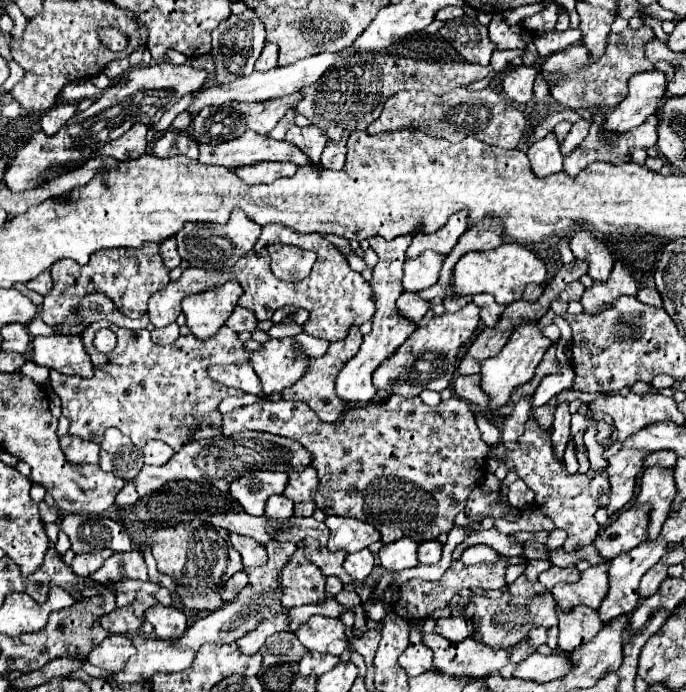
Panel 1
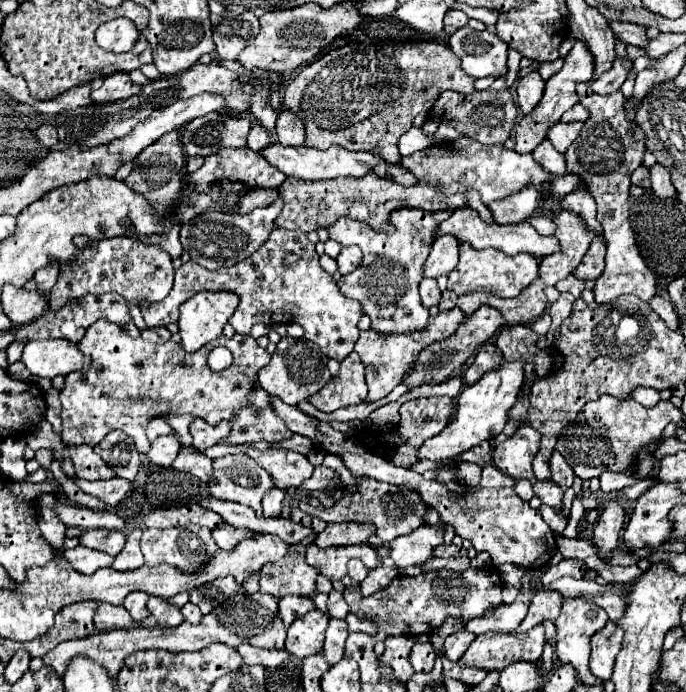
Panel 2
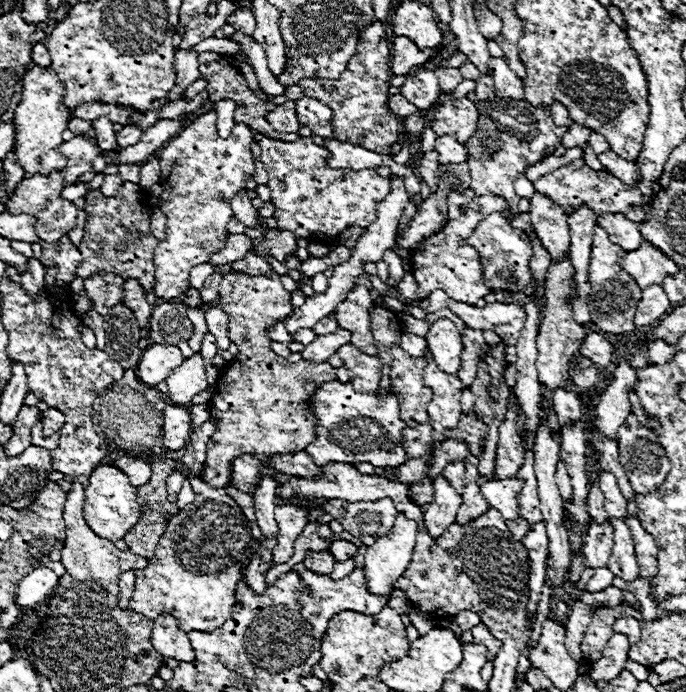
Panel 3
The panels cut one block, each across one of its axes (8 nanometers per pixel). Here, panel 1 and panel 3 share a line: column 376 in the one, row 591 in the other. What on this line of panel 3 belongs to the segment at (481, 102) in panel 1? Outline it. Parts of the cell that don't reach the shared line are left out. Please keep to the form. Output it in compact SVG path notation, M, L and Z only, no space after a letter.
M132 571L123 572L119 576L118 588L120 588L120 594L118 594L118 602L116 606L126 610L128 608L128 602L132 598L132 588L135 584L135 575Z

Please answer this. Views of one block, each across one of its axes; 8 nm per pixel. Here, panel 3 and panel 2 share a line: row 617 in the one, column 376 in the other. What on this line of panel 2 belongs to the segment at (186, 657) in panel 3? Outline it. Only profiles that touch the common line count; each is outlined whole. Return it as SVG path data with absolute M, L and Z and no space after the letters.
M270 144L264 148L262 156L272 164L276 166L278 170L282 170L286 176L296 176L296 178L302 178L302 180L330 180L330 178L338 178L338 176L354 176L354 178L360 178L364 176L368 170L374 170L376 174L380 176L390 176L392 180L404 184L404 186L410 186L416 182L416 178L406 170L402 168L400 164L388 164L384 162L382 158L376 158L372 156L370 152L348 152L340 146L332 146L328 150L316 150L316 148L310 148L310 146L294 146L294 148L286 148L286 146L280 146L280 144Z

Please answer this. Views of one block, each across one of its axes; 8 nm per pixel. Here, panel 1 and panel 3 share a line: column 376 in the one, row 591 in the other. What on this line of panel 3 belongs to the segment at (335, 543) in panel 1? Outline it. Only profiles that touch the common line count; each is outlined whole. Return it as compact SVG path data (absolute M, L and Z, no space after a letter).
M544 522L534 524L526 536L522 538L522 544L526 544L528 556L530 556L530 614L536 610L540 594L544 590L546 580L546 558L548 558L548 534L544 528Z

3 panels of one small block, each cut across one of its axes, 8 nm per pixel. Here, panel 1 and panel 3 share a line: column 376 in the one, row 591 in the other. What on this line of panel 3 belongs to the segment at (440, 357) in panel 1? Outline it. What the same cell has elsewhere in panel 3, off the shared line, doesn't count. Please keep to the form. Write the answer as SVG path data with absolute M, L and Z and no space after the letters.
M398 514L398 520L394 522L394 528L382 536L380 540L376 540L372 546L366 546L364 548L364 576L366 576L366 588L370 594L376 594L376 596L386 596L396 578L406 570L408 562L410 562L410 556L412 556L412 550L414 550L414 544L416 544L416 534L418 534L418 526L412 522L412 520L406 520L402 514Z

